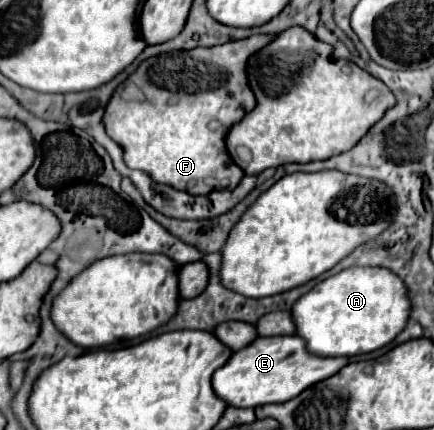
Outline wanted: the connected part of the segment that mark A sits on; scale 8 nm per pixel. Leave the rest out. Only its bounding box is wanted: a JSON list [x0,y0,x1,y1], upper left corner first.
[291,267,409,357]

